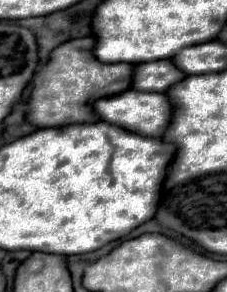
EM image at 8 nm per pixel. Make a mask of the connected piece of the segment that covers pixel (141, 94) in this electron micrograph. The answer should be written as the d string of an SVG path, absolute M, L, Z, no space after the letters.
M129 89L125 93L113 95L113 97L97 99L95 111L107 123L119 125L133 133L139 131L139 135L149 135L149 137L161 137L171 123L171 101L167 99L165 93L147 93L147 91Z

